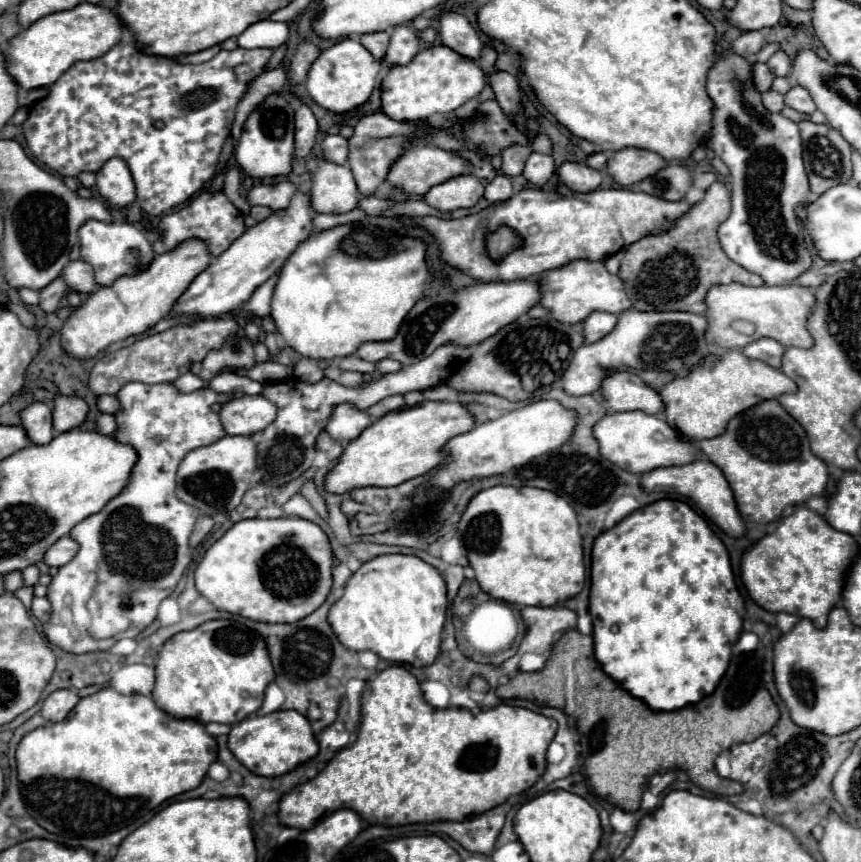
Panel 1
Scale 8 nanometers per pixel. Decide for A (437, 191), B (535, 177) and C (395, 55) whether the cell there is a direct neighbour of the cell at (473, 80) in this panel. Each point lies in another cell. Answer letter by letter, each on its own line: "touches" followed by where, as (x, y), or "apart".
A: apart
B: apart
C: touches (407, 63)

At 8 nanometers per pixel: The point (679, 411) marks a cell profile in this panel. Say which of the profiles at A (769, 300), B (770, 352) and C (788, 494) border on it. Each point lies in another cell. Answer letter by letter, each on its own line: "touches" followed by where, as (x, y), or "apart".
A: touches (730, 349)
B: touches (758, 360)
C: touches (733, 419)

